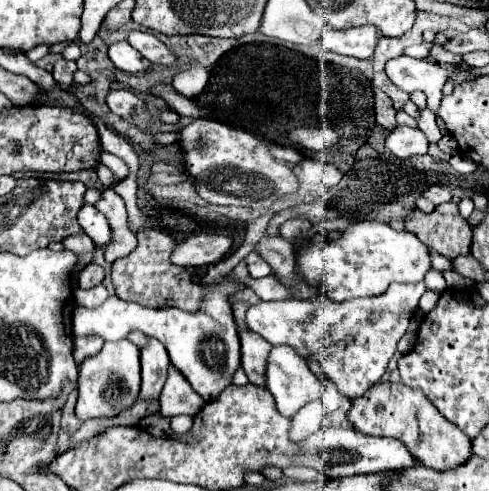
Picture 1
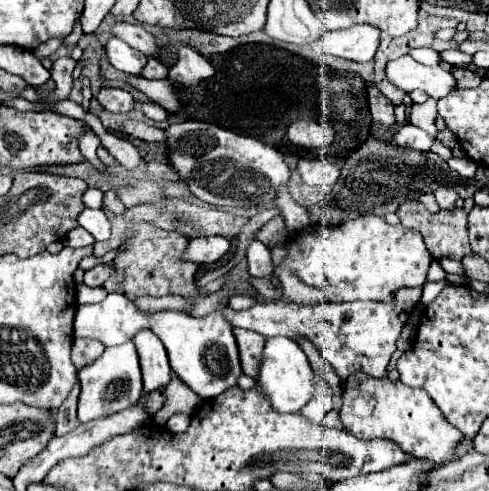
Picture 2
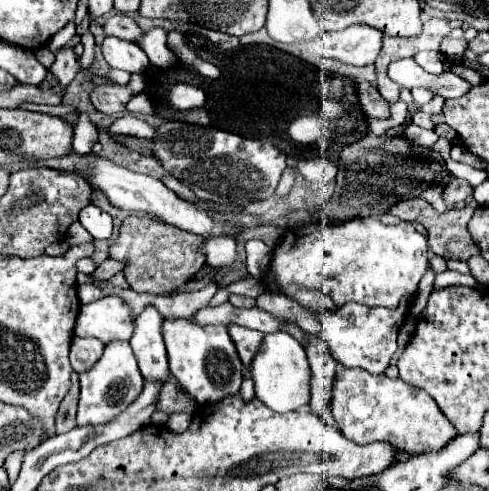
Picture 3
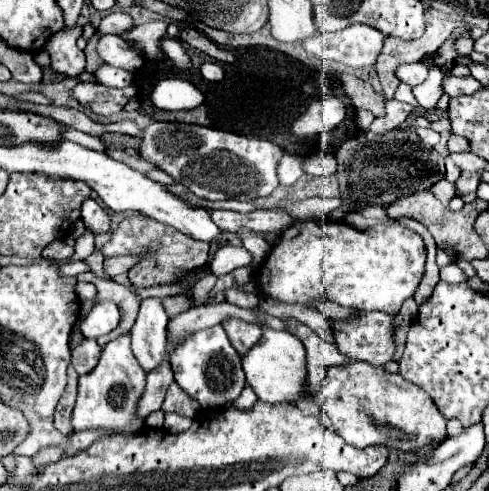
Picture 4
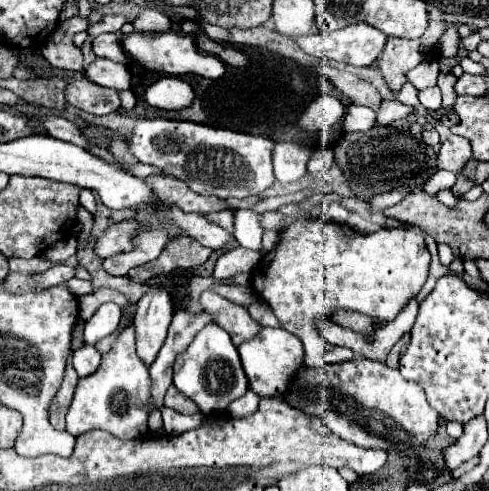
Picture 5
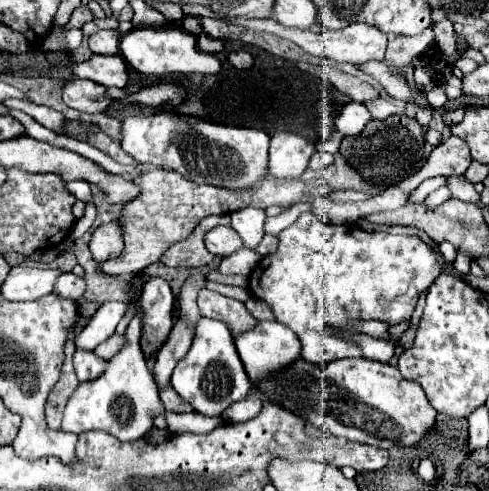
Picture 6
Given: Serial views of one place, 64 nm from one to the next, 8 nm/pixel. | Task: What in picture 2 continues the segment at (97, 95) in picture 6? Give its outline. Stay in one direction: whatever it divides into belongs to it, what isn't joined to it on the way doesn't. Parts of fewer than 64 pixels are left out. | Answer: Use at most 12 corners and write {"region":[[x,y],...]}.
{"region":[[102,88],[98,102],[110,112],[128,114],[134,98],[122,88]]}

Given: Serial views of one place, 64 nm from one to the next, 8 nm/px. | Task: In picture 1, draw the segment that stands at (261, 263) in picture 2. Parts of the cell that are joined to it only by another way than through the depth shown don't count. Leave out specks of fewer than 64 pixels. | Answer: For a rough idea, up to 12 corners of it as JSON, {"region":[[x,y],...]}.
{"region":[[256,252],[244,258],[250,278],[264,278],[272,268]]}

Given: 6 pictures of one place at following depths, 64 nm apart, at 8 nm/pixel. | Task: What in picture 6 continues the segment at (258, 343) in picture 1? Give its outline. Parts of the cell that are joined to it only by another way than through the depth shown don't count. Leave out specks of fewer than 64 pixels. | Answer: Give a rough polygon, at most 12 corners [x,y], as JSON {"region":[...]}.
{"region":[[200,290],[202,316],[224,322],[234,338],[256,326],[242,302]]}

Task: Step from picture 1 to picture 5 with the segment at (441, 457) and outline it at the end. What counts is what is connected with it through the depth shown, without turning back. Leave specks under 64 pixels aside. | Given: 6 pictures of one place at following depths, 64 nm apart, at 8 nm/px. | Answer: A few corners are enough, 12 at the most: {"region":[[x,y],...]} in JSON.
{"region":[[368,358],[302,368],[284,400],[360,448],[438,432],[420,384]]}

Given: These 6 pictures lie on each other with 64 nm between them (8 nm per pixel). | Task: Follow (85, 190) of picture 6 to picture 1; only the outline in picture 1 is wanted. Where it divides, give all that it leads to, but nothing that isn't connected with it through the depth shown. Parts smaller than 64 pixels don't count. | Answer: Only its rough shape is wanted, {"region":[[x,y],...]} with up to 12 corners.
{"region":[[96,206],[80,208],[78,224],[96,246],[112,238],[106,216]]}

